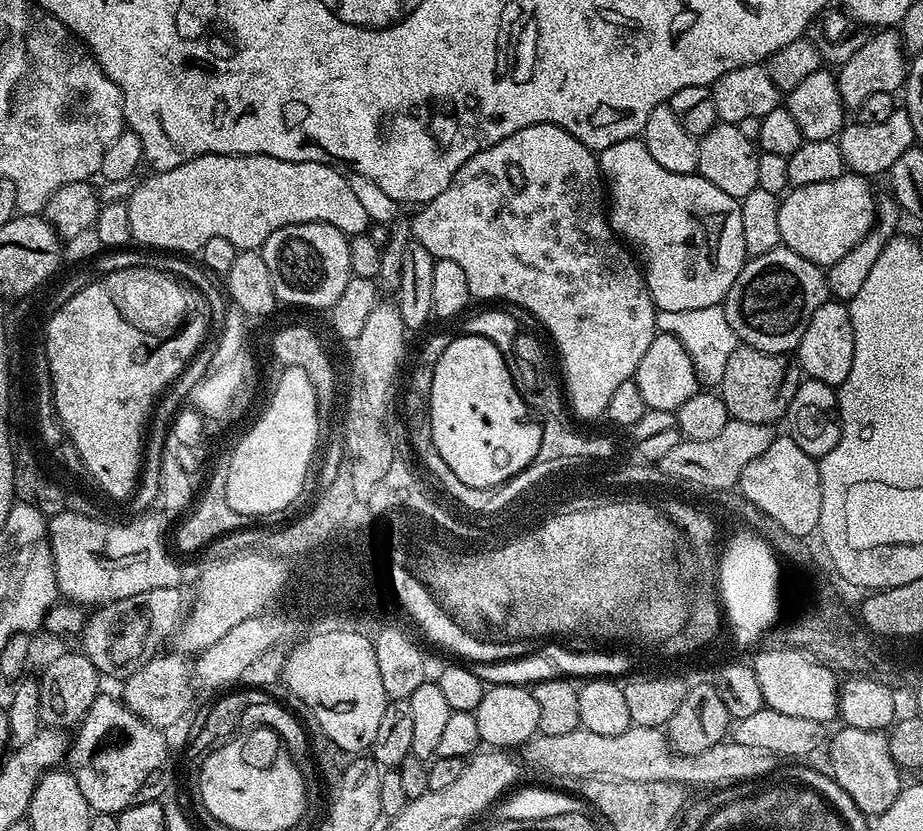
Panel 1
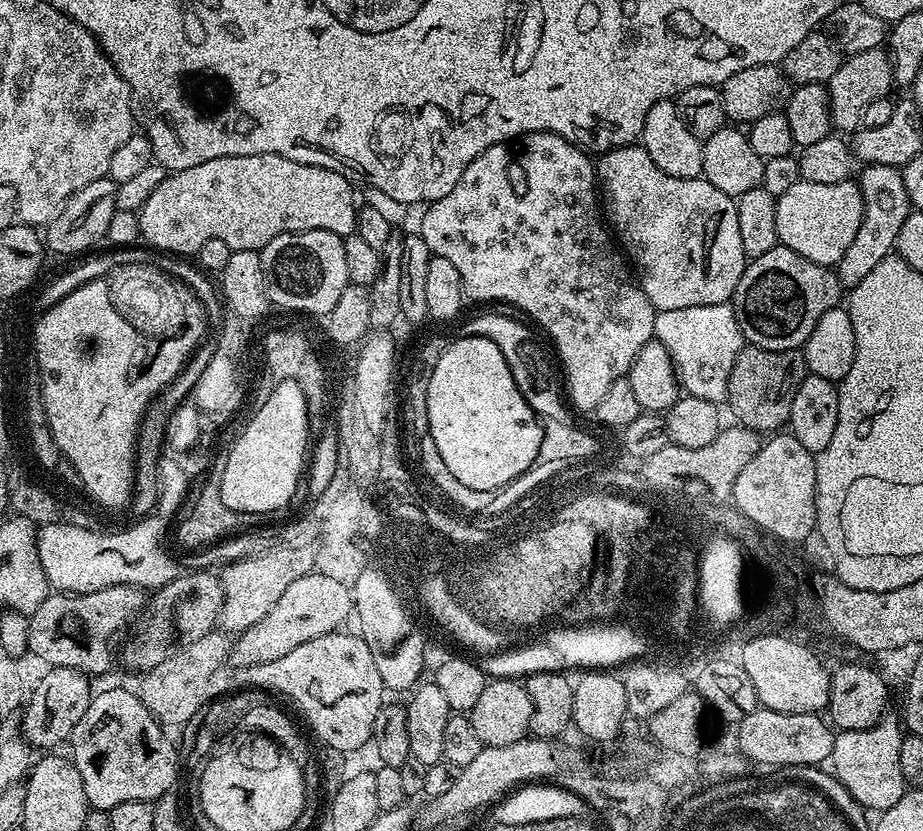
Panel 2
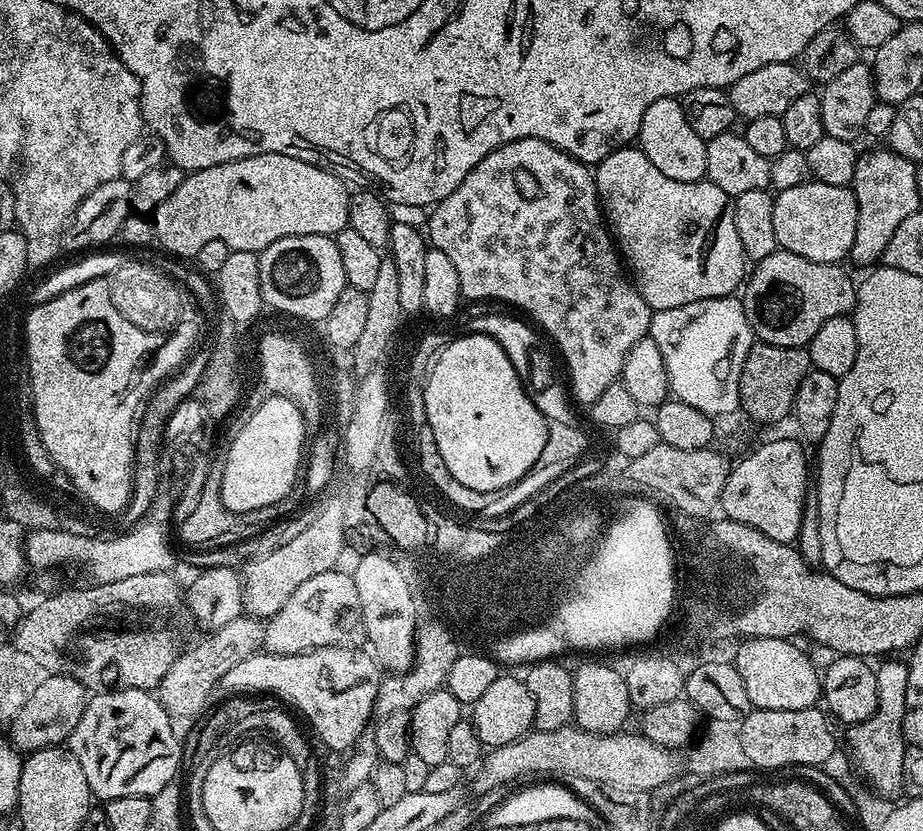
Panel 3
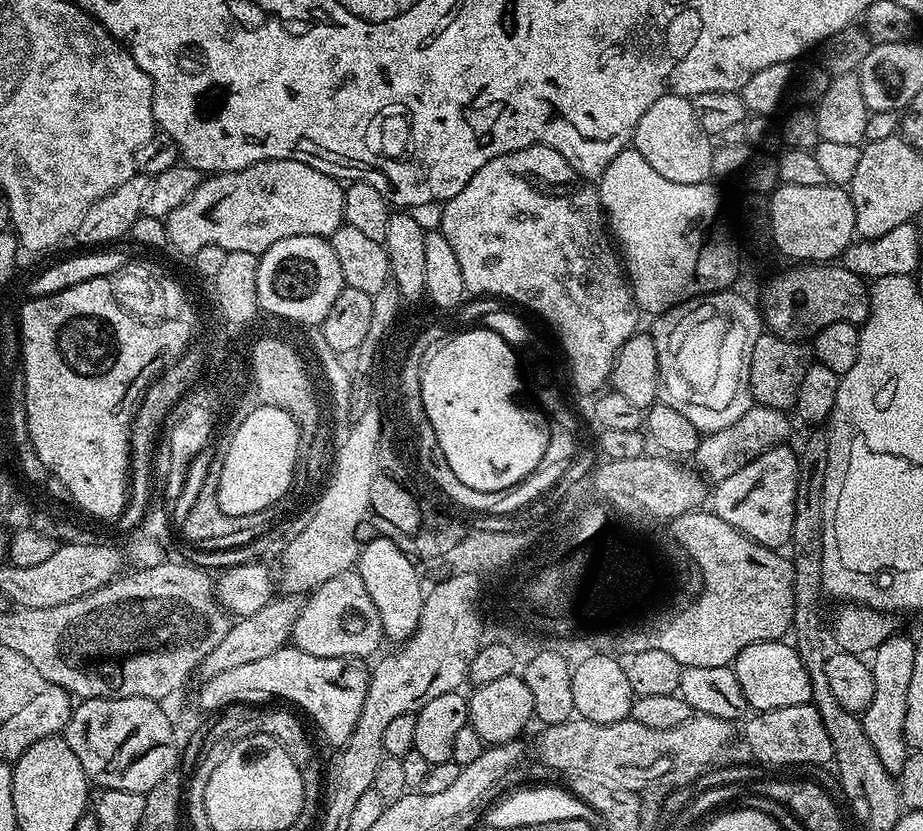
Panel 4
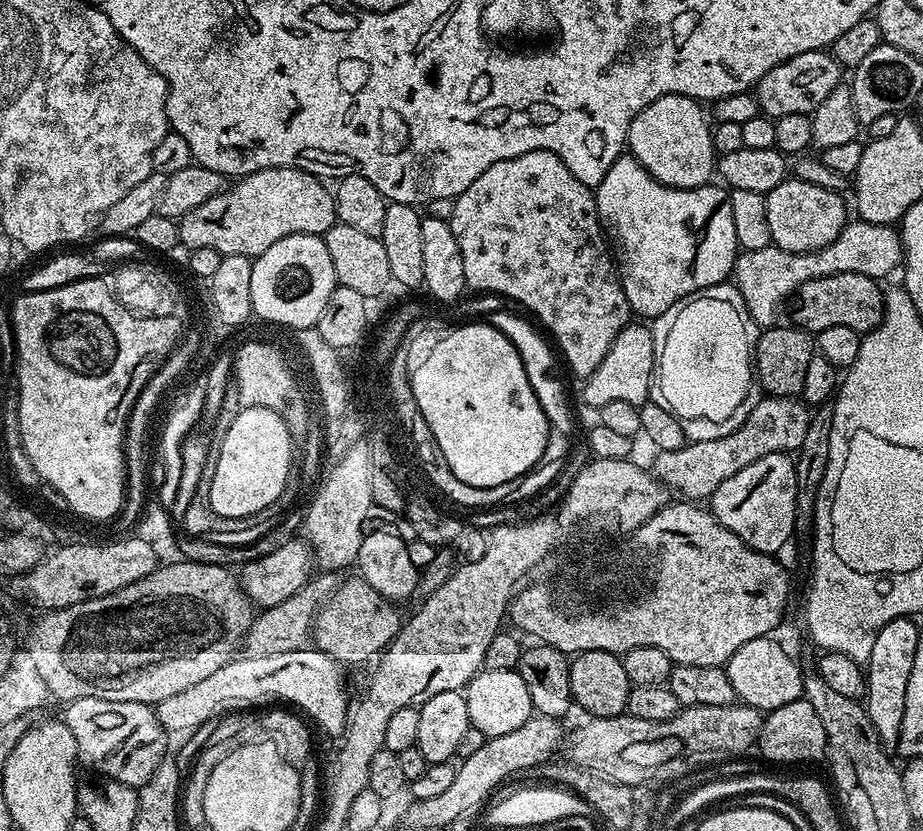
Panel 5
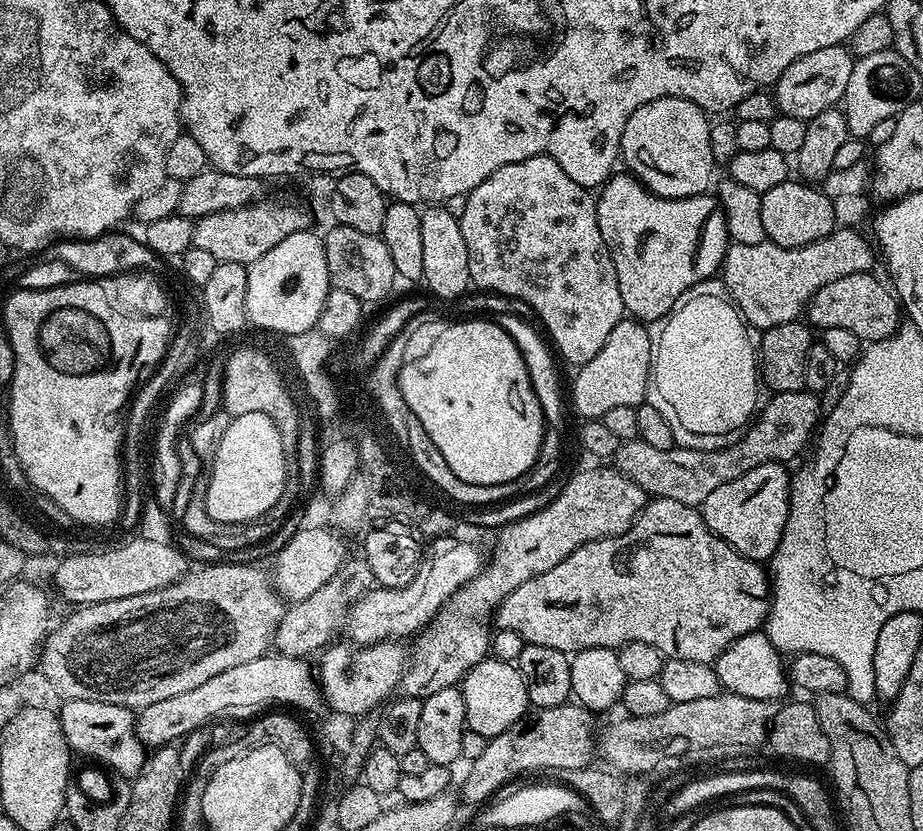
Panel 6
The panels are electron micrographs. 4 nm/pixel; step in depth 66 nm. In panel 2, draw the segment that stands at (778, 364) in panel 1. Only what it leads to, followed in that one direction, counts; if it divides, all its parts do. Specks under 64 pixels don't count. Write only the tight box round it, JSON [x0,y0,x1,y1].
[726,346,809,434]

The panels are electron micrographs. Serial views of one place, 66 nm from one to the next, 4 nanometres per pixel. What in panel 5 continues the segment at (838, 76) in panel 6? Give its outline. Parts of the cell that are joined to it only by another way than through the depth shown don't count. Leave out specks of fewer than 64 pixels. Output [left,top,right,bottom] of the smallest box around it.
[754,51,842,120]

